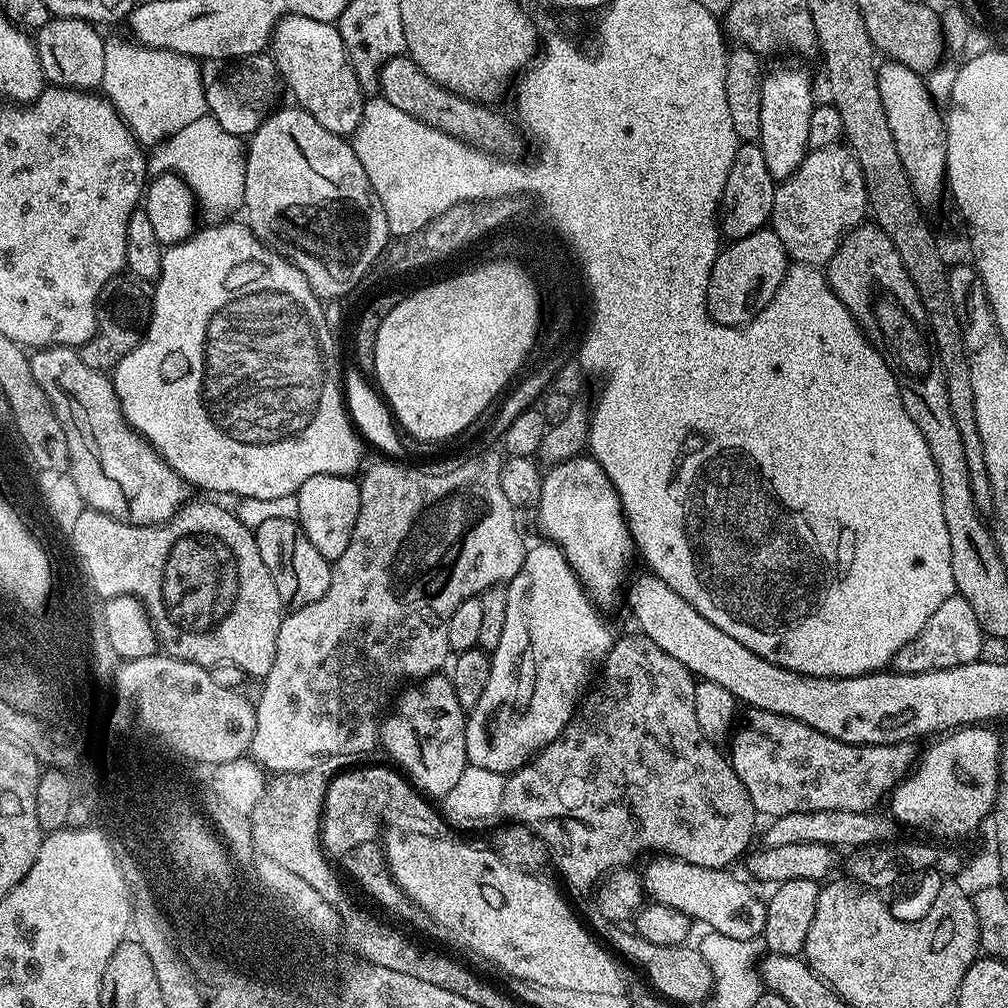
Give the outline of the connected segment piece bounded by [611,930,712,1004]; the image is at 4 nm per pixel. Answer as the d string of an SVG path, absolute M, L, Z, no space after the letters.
M632 930L614 933L612 944L613 946L611 945L611 947L617 953L620 951L621 954L619 953L619 955L629 965L639 969L643 979L663 999L669 1002L677 1000L680 1004L700 1004L703 1000L705 1003L711 997L712 975L710 974L710 966L706 966L706 958L702 958L699 947L681 946L678 948L663 948L662 946L654 946L654 942L646 942L646 938L637 936L635 931Z

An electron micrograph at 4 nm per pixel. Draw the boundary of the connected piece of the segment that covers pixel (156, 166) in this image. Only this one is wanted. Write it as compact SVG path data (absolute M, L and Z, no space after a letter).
M211 114L198 118L198 122L190 122L190 126L178 130L169 140L155 145L147 157L148 171L152 174L172 172L185 180L196 196L198 212L204 216L209 225L223 224L235 212L239 213L244 206L246 190L246 166L244 157L246 144L234 134L228 134L218 126Z

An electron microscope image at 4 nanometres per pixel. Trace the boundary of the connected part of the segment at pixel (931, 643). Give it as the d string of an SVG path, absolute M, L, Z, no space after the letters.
M960 595L946 598L938 610L930 618L930 622L902 650L898 650L894 661L897 672L933 672L943 668L953 668L963 664L974 664L981 659L986 637L980 629L978 618L974 618L974 610L970 602Z

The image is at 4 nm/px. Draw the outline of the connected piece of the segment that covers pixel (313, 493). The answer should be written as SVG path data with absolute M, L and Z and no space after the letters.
M314 474L314 478L306 478L306 482L302 482L294 495L298 502L296 520L310 542L314 542L318 554L322 554L322 558L329 562L346 554L346 546L350 546L350 534L354 534L354 522L358 522L359 483L352 476Z

